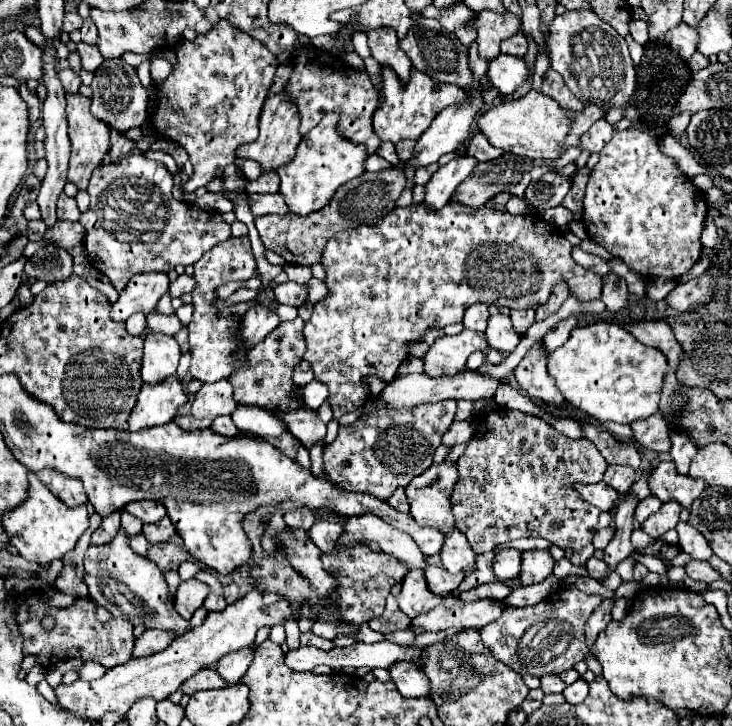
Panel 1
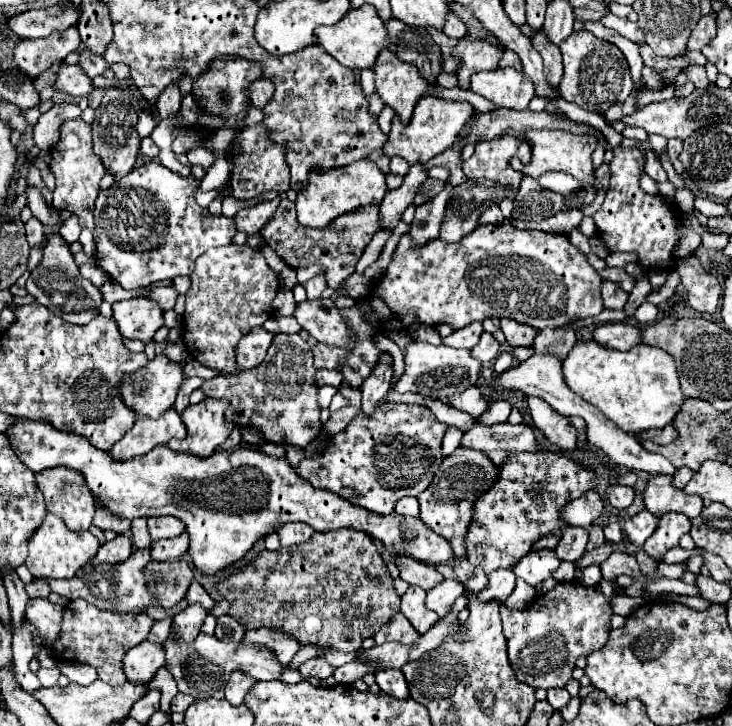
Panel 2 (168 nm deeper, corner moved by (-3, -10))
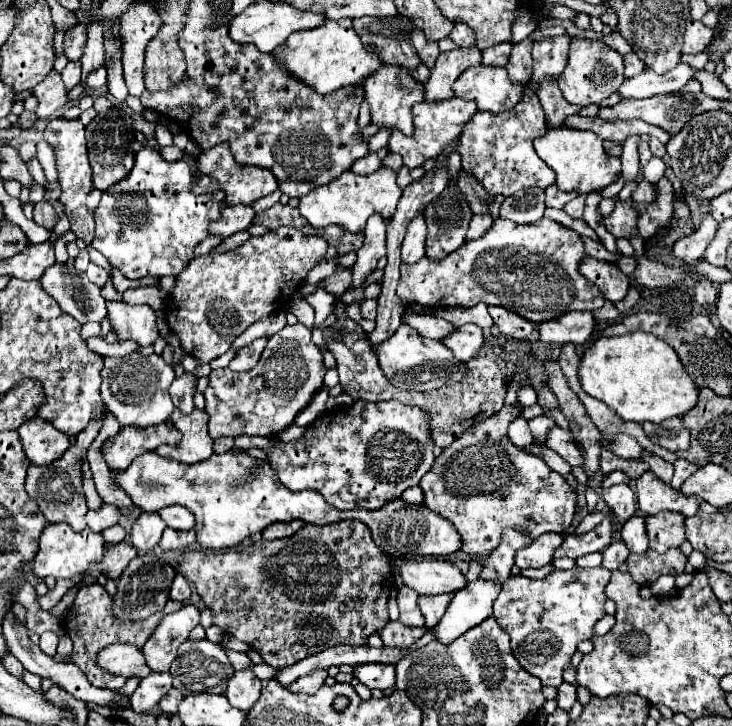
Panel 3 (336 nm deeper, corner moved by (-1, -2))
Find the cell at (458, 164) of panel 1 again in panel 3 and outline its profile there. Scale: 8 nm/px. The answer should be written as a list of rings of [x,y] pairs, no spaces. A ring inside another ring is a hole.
[[[418,214],[414,222],[410,222],[404,242],[402,242],[402,262],[414,264],[426,252],[426,216]]]

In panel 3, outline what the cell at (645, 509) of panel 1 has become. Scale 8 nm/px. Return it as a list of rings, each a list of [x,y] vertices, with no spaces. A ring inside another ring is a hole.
[[[636,514],[634,518],[628,518],[620,530],[622,540],[632,552],[646,552],[648,550],[648,538],[646,538],[646,524],[644,516]]]

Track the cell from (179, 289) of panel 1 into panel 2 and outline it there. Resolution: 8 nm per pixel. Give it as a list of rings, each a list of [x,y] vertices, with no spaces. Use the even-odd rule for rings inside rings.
[[[160,286],[160,288],[152,290],[152,292],[148,294],[148,298],[154,300],[154,302],[158,302],[162,310],[172,310],[174,304],[176,304],[178,294],[176,294],[176,290],[170,288],[170,286]]]

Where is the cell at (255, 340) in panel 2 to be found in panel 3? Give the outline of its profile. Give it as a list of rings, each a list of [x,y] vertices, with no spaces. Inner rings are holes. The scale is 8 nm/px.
[[[258,338],[250,346],[238,350],[236,356],[230,360],[228,368],[234,370],[234,372],[248,372],[248,370],[252,370],[258,364],[258,360],[260,360],[260,354],[262,354],[262,350],[266,346],[266,340],[268,338]]]

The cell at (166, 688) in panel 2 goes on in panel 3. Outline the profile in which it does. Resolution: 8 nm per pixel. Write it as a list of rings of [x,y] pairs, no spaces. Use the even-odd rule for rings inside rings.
[[[186,604],[180,610],[162,618],[162,624],[148,638],[142,652],[146,654],[146,662],[152,670],[168,670],[178,646],[190,636],[190,630],[200,622],[200,608],[194,604]]]

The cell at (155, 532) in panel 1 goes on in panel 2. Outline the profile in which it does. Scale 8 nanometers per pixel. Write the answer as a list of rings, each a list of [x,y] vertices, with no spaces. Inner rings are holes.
[[[180,534],[170,540],[156,540],[152,542],[152,558],[154,560],[180,560],[188,552],[190,540],[188,534]]]

